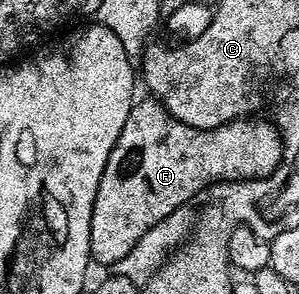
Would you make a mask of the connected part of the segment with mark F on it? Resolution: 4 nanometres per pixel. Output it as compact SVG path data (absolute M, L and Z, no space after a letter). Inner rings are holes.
M154 106L154 110L149 110L146 114L140 114L140 109L135 108L127 116L127 124L123 124L123 132L119 132L119 140L115 148L111 148L111 156L99 180L99 192L95 196L91 216L89 257L94 263L102 262L105 268L112 267L114 262L127 256L139 238L169 213L192 203L192 198L201 189L202 193L210 184L232 179L237 162L241 162L242 179L261 180L269 176L265 174L271 173L283 157L283 138L278 127L272 121L264 122L257 118L261 116L237 118L234 122L216 126L214 130L196 130L175 120L164 106Z

